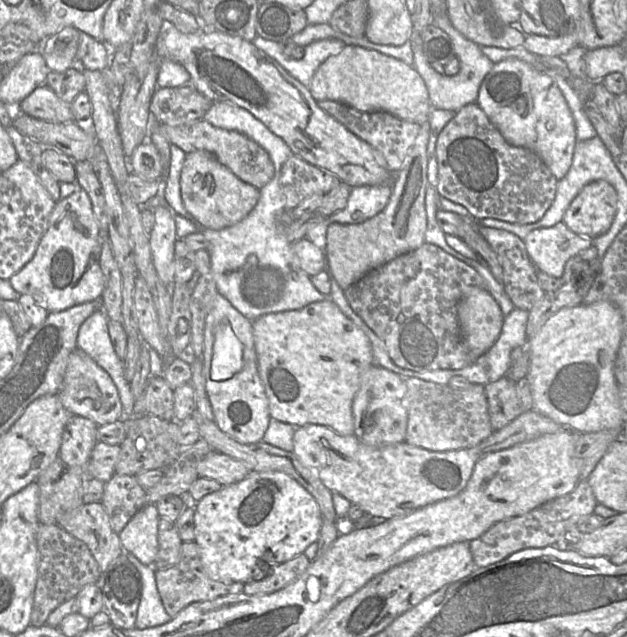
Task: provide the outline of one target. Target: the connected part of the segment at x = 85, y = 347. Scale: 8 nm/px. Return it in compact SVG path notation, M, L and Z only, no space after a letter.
M101 307L81 325L77 336L77 348L89 355L112 378L117 387L123 414L133 414L135 398L130 383L125 378L124 362L118 357L112 344L106 313Z

